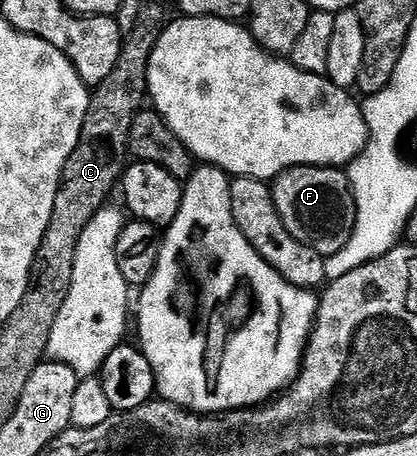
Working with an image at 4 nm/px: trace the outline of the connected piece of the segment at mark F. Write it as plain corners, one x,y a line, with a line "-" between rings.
303,164
300,168
288,168
272,181
271,191
283,226
287,226
290,234
303,242
303,246
311,246
311,250
326,258
347,246
353,233
353,222
357,219
357,207
348,175
340,167

